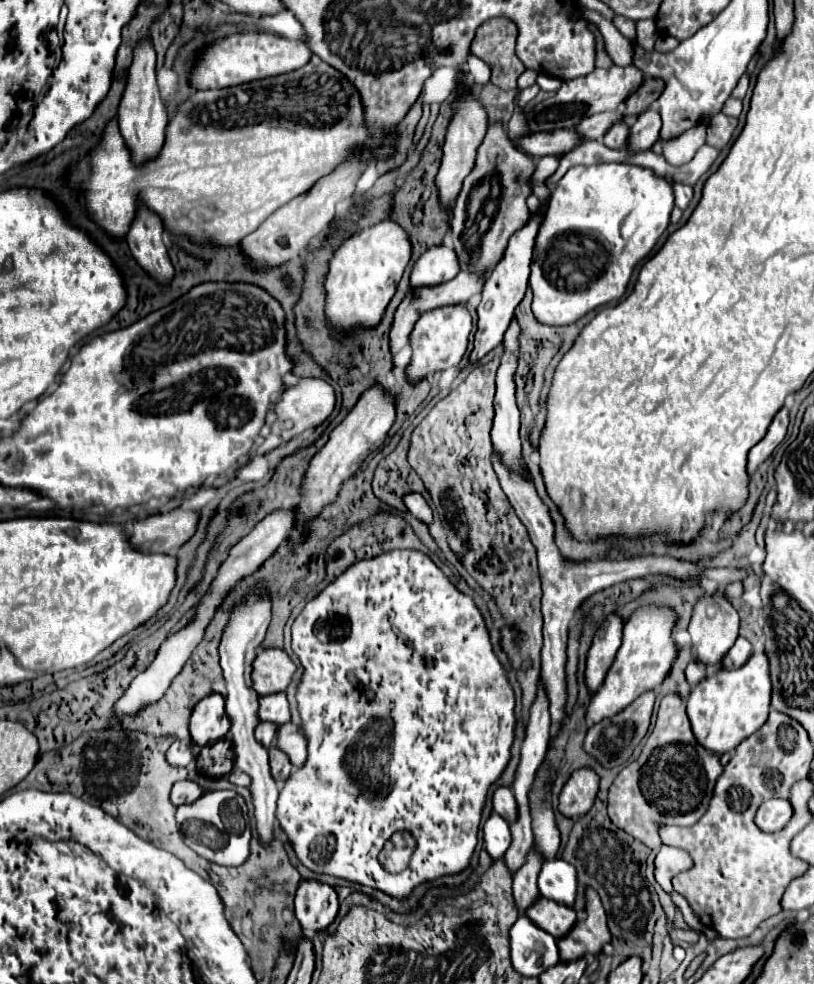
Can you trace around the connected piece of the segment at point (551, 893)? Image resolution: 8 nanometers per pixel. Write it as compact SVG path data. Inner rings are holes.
M557 858L551 862L543 862L541 874L539 874L539 892L541 896L555 900L565 906L573 906L577 898L577 874L575 866L569 862Z

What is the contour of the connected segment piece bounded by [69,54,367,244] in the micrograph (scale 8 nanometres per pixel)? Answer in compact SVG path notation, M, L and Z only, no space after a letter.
M311 54L309 62L293 72L231 88L195 92L181 104L177 116L169 122L159 158L141 168L131 162L129 150L117 128L117 120L111 120L105 128L103 144L93 150L87 160L73 164L69 186L87 192L89 214L111 236L127 234L135 218L135 202L141 198L161 216L167 230L189 234L197 242L235 244L257 230L257 226L279 206L307 192L321 176L329 174L339 162L343 162L345 150L363 140L365 134L367 130L363 128L363 112L357 90L341 72L325 64L317 54Z

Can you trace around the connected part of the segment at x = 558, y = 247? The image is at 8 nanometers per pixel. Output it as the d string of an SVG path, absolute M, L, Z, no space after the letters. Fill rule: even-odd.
M617 162L569 168L551 194L543 226L535 238L535 254L529 278L535 318L549 326L567 326L597 306L619 300L627 290L637 262L651 252L659 236L667 230L673 206L675 194L671 182L665 182L665 178L651 172L651 168Z

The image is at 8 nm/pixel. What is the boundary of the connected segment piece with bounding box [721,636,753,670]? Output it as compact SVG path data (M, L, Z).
M737 638L735 640L735 644L731 646L731 650L723 656L723 660L721 660L721 666L723 668L739 668L739 666L743 666L745 662L747 662L747 658L751 656L751 652L753 652L753 646L751 646L751 642L747 640L747 638Z

